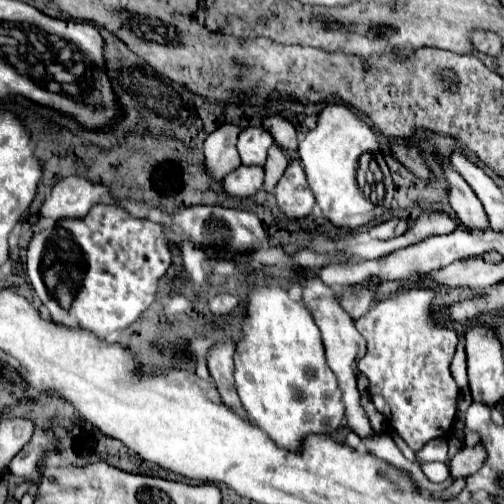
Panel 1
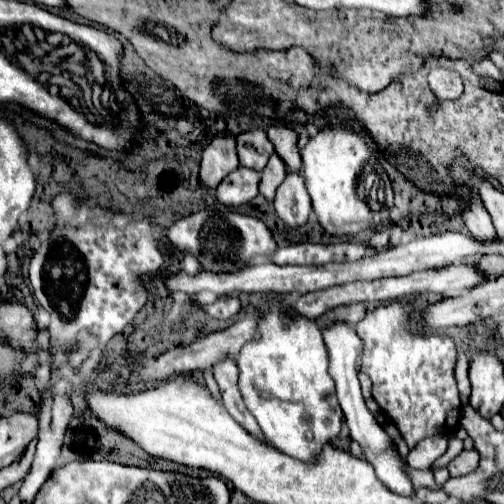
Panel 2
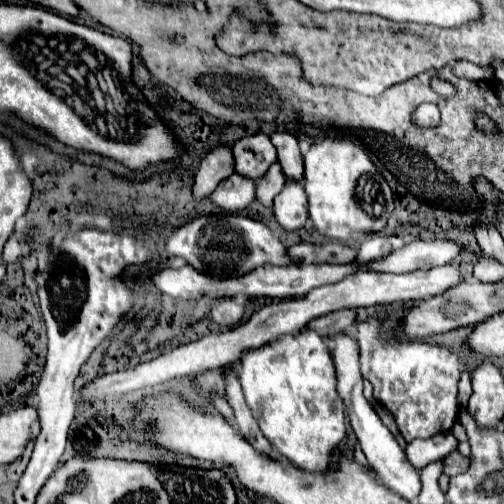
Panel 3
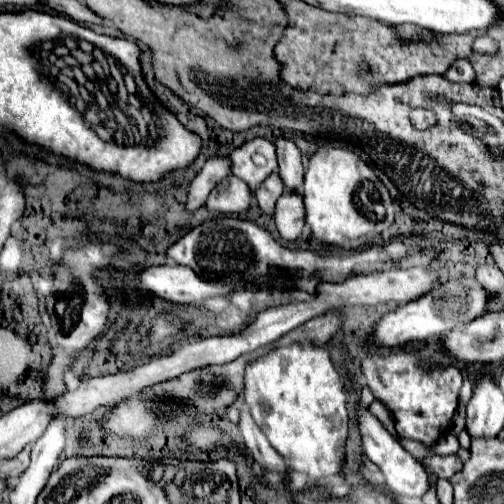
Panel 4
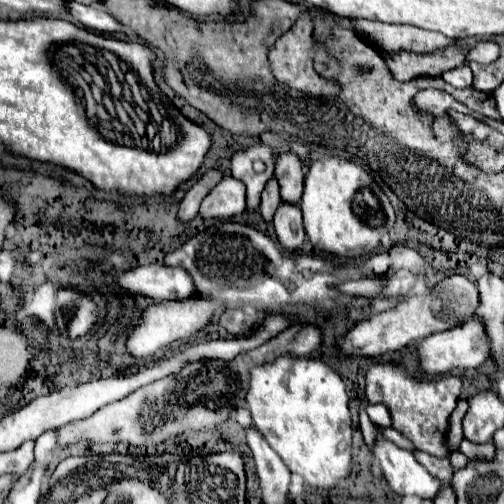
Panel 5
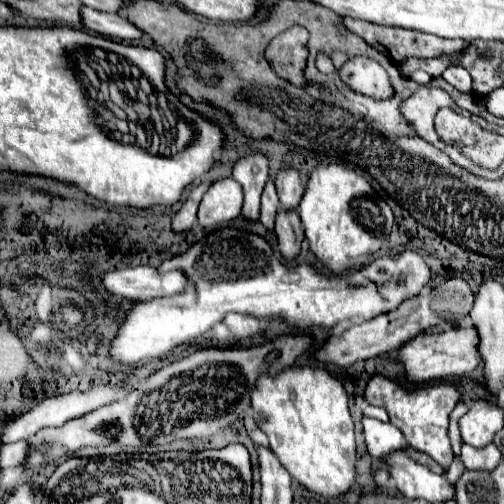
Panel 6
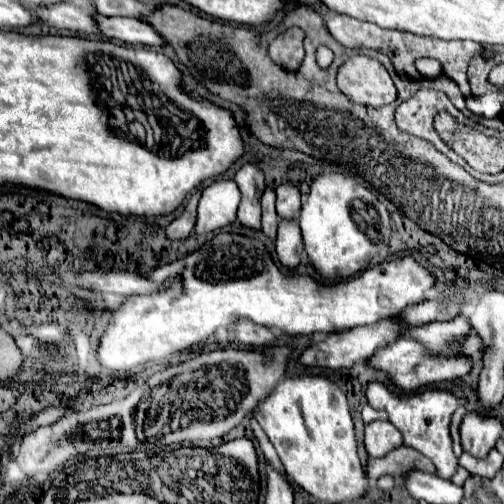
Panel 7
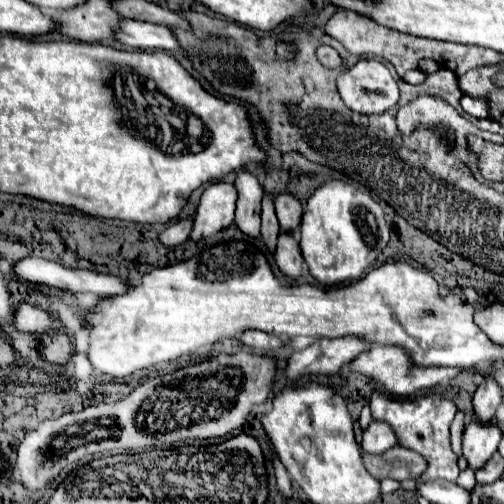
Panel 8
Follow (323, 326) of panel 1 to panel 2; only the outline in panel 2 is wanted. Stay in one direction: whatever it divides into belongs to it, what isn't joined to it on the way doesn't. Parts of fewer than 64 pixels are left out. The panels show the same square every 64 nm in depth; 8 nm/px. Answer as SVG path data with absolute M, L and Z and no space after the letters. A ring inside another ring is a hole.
M336 322L328 328L322 330L324 336L324 344L328 348L328 356L330 356L330 374L336 382L336 392L338 392L338 402L342 406L342 410L346 412L346 424L350 428L352 438L362 446L364 450L364 458L374 466L376 476L396 494L400 496L412 496L414 494L414 484L410 474L404 468L404 460L398 454L398 448L394 446L392 438L388 436L388 432L378 424L376 416L368 410L362 390L360 390L360 380L358 380L358 362L362 356L362 342L356 336L356 332L342 322Z

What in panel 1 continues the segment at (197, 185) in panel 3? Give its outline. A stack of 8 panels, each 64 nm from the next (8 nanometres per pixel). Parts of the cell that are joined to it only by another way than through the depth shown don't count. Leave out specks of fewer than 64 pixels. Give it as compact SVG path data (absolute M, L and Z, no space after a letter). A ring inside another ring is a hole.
M224 124L204 140L204 166L216 182L240 166L240 156L236 150L238 134L238 126Z

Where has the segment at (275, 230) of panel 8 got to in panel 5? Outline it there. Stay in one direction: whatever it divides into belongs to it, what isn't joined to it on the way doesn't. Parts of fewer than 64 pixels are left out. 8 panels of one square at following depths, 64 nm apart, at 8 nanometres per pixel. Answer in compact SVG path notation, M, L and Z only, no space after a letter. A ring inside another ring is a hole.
M272 178L268 180L264 192L262 192L262 202L260 202L260 214L266 222L272 222L272 216L276 212L276 208L280 208L282 204L282 198L280 198L280 192L278 192L278 182Z

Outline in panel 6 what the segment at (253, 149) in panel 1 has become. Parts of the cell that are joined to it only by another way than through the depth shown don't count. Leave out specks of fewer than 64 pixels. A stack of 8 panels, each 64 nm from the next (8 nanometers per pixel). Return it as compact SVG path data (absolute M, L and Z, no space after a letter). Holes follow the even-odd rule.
M262 154L238 160L234 166L232 178L240 182L240 186L244 188L242 216L246 220L258 220L260 218L260 196L268 180L268 160Z

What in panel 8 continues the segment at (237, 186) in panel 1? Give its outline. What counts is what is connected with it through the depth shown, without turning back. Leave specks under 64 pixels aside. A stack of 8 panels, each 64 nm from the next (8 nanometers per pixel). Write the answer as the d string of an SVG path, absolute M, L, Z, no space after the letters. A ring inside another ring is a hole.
M226 182L210 184L200 198L190 240L200 242L232 224L234 204L236 204L236 188L232 184Z

